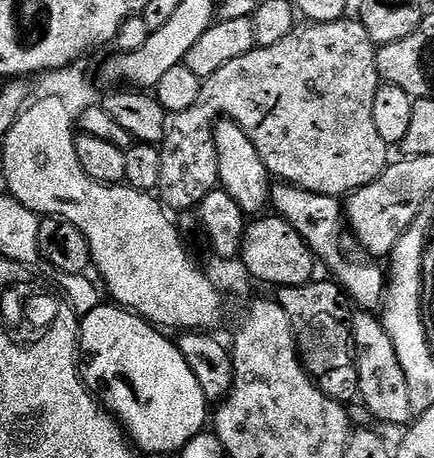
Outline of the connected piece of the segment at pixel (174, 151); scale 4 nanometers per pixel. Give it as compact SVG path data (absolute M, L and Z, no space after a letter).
M345 19L335 21L334 23L326 23L318 25L315 23L307 26L309 29L297 27L292 30L292 34L286 39L282 39L282 43L274 43L270 47L261 49L259 47L252 50L245 57L234 59L230 63L226 63L219 68L211 77L203 80L199 91L199 99L194 106L187 108L186 111L168 114L166 119L165 139L160 147L160 157L163 159L162 171L160 172L160 187L158 190L159 200L165 208L172 211L195 210L206 199L206 195L212 192L219 184L220 179L220 163L218 161L217 143L215 138L215 123L217 122L218 113L226 113L232 121L239 124L240 128L254 143L255 149L262 155L262 161L269 165L281 182L296 185L299 189L305 189L310 193L318 195L326 195L337 199L343 198L345 195L351 195L357 189L362 189L372 182L377 181L384 170L390 164L390 147L378 135L378 127L374 127L374 95L378 95L382 84L380 72L378 71L378 63L376 62L377 45L372 42L370 35L366 31L366 27L362 27L362 23L358 19Z

